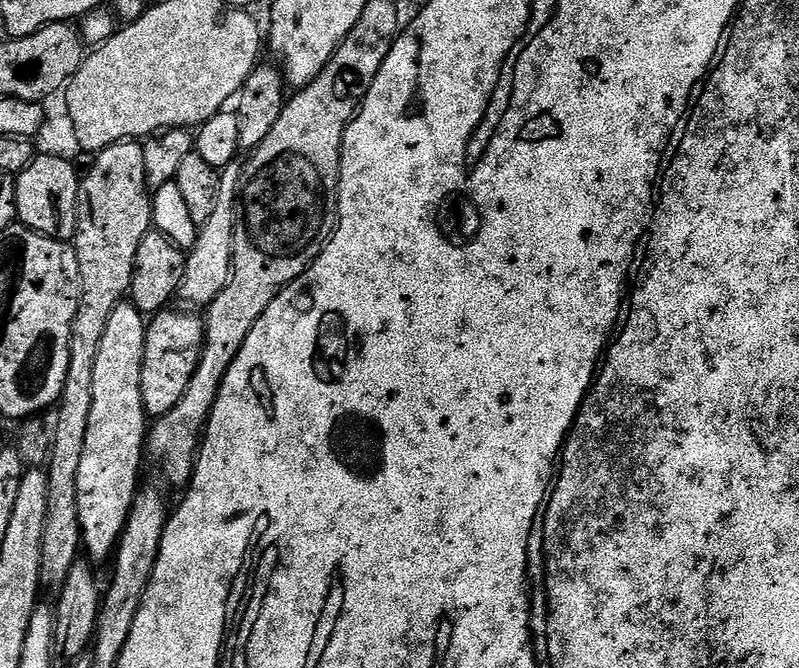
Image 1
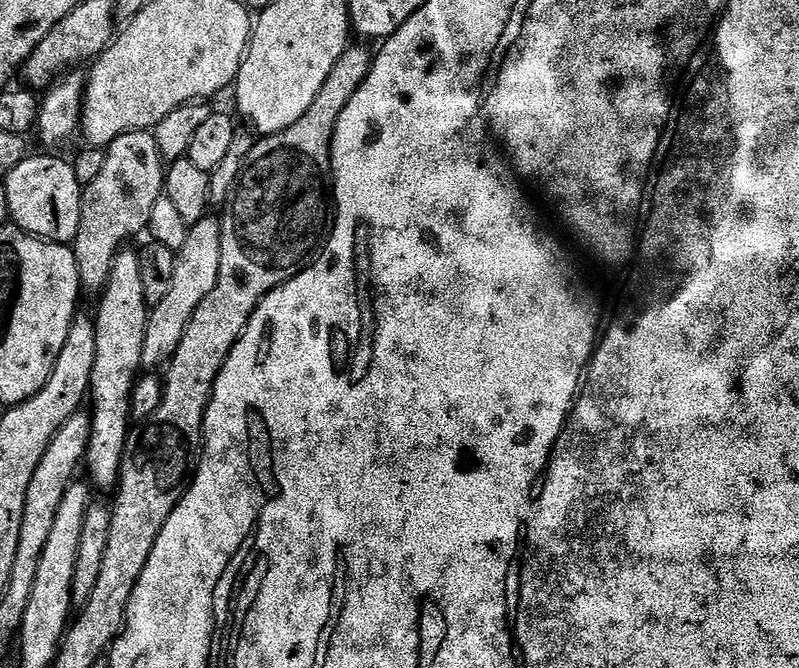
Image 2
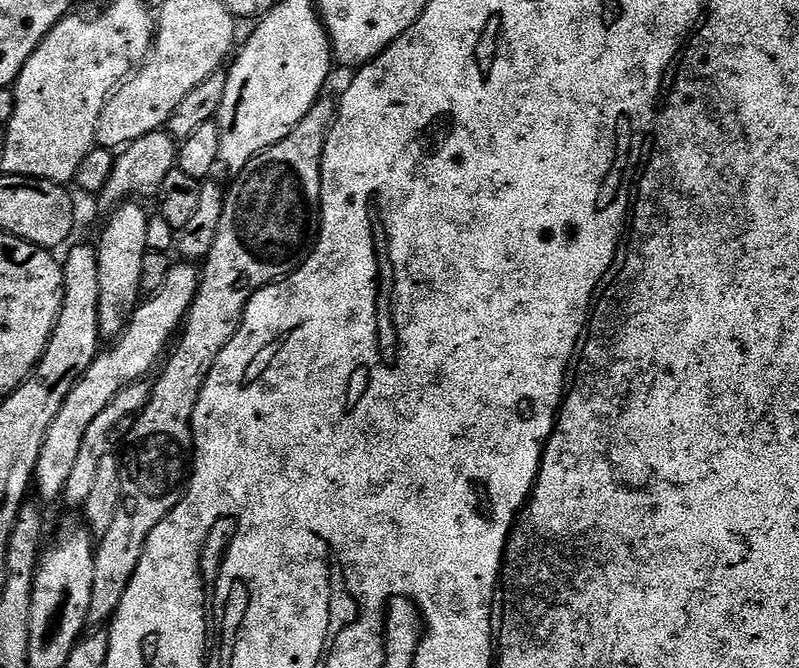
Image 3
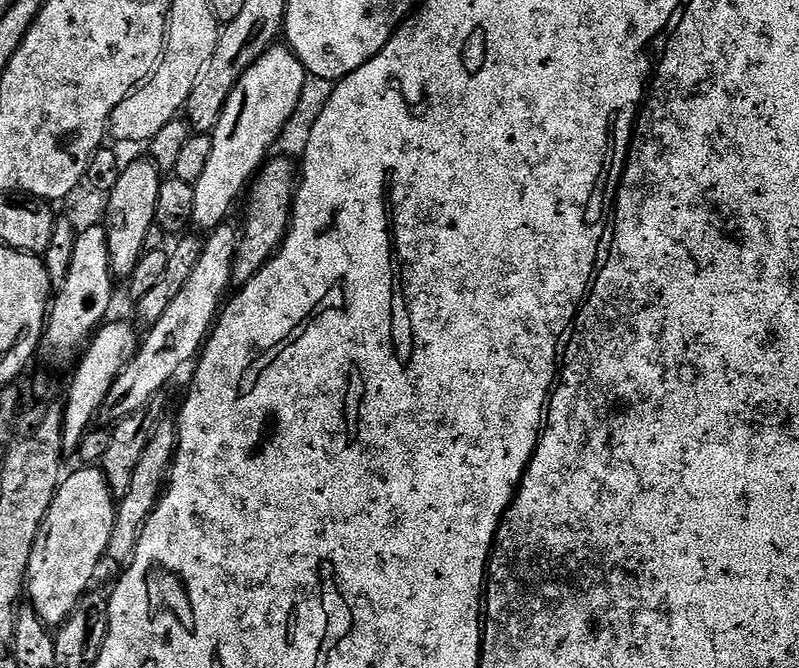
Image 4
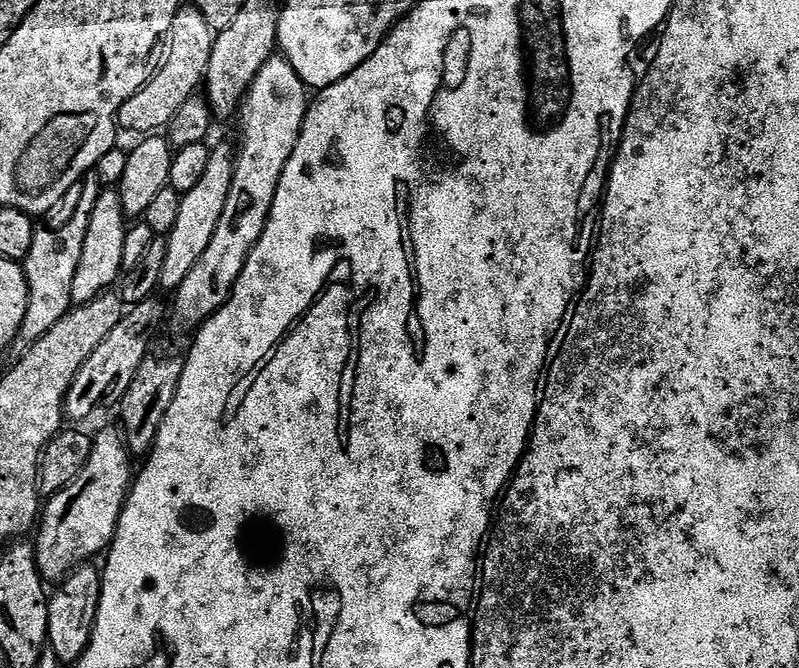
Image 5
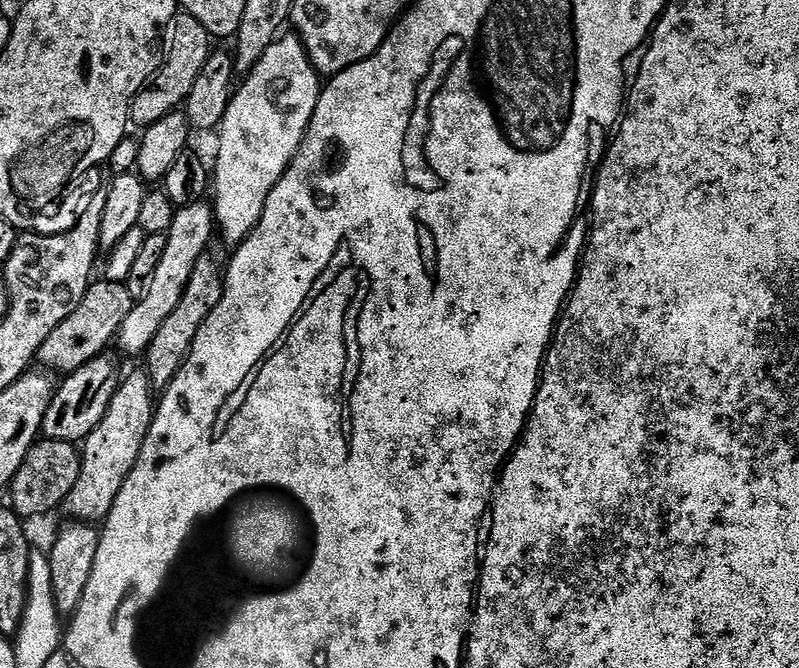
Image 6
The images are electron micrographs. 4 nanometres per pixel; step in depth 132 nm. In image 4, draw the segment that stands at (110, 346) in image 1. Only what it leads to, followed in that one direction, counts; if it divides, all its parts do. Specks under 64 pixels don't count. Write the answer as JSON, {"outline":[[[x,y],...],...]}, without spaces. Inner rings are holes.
{"outline":[[[151,159],[136,160],[133,164],[123,165],[118,182],[112,192],[108,193],[108,205],[103,223],[108,229],[108,245],[110,246],[110,262],[112,274],[116,278],[127,278],[138,266],[144,255],[144,243],[150,226],[156,223],[158,210],[158,190],[162,173]]]}

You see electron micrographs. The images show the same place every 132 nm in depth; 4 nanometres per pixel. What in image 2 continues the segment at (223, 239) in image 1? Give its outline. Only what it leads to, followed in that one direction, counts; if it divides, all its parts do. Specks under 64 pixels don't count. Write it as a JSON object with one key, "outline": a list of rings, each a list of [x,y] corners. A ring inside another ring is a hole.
{"outline":[[[212,214],[204,216],[202,222],[189,227],[186,243],[176,253],[174,279],[170,282],[170,290],[166,293],[166,298],[162,298],[162,302],[158,302],[149,311],[146,338],[140,359],[145,369],[156,370],[159,364],[160,367],[167,365],[182,342],[182,334],[190,318],[194,318],[194,310],[202,306],[206,294],[210,294],[210,290],[214,290],[218,282],[218,262],[222,262],[222,242],[220,220],[214,216]]]}

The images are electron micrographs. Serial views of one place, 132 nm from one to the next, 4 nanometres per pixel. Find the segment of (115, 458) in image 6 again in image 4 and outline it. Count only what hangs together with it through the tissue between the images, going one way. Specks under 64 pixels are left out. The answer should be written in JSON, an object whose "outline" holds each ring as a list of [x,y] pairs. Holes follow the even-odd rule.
{"outline":[[[96,466],[78,468],[61,479],[54,502],[50,502],[50,510],[46,510],[46,518],[38,530],[38,538],[34,538],[34,551],[30,553],[26,600],[40,621],[52,630],[70,618],[80,599],[93,587],[96,567],[100,559],[105,559],[116,521],[118,504],[103,471]]]}

